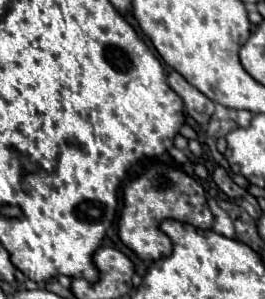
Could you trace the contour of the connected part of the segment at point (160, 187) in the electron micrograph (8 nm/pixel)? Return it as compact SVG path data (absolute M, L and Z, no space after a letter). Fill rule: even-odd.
M155 164L143 176L131 180L123 190L123 202L125 204L119 220L119 238L143 260L159 260L161 256L171 256L171 240L159 228L161 222L167 218L191 222L195 224L195 228L201 230L209 230L213 226L213 214L207 206L205 190L185 172L165 164Z

